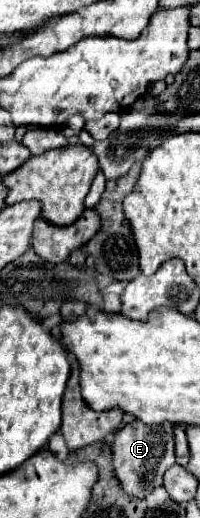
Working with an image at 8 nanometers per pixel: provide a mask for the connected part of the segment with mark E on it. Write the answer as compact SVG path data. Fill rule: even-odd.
M134 420L120 428L112 440L112 472L118 480L120 488L132 496L132 498L144 498L154 488L162 486L164 472L176 462L174 458L174 424L162 422L162 424L142 424L140 420Z

